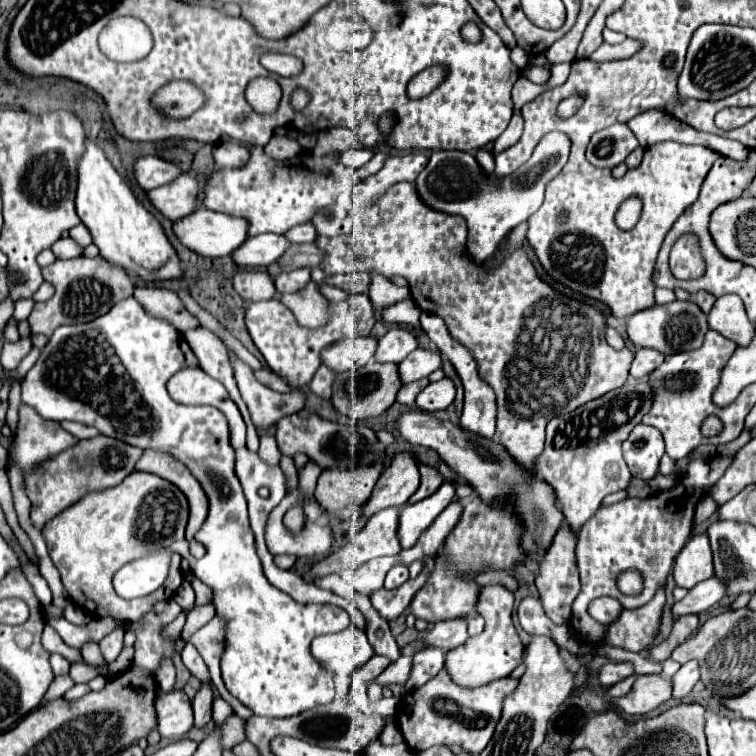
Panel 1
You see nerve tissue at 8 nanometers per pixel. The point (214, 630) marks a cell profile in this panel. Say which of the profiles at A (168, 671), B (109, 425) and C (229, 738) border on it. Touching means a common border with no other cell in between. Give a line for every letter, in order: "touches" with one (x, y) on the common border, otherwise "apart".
A: apart
B: touches (221, 671)
C: touches (239, 716)

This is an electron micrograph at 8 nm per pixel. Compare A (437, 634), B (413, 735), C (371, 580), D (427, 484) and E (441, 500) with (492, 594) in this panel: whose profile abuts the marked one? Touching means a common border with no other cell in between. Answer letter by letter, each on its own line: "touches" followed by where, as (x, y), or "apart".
A: touches (458, 646)
B: touches (471, 687)
C: apart
D: apart
E: apart

